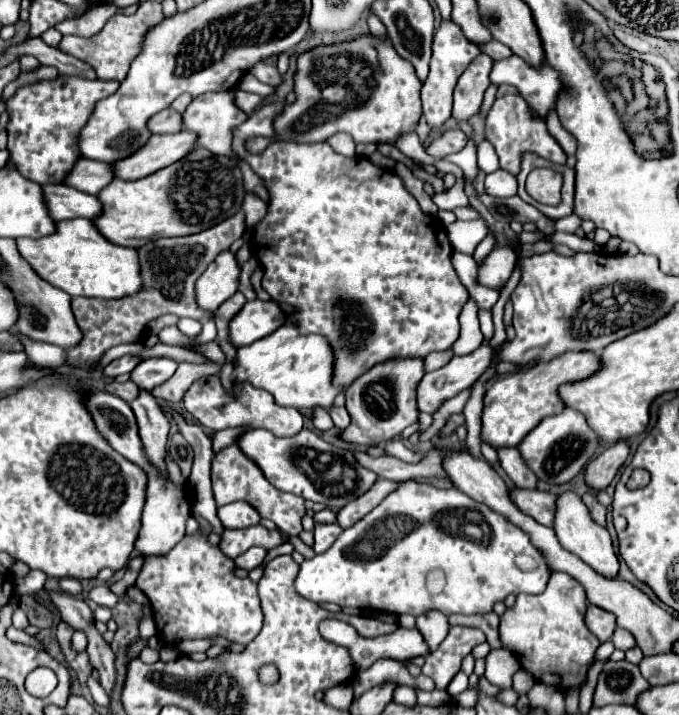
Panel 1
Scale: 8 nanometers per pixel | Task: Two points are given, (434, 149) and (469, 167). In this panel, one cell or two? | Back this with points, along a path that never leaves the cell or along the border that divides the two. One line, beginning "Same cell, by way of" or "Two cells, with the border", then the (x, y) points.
Two cells, with the border (445, 159), (447, 156), (450, 156), (451, 154), (459, 153), (460, 151), (462, 151), (462, 149), (466, 147), (467, 142), (469, 141)

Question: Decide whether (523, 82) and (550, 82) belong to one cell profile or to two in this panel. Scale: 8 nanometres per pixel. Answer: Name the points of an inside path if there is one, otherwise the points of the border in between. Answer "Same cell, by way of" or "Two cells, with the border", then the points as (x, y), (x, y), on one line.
Same cell, by way of (536, 82)

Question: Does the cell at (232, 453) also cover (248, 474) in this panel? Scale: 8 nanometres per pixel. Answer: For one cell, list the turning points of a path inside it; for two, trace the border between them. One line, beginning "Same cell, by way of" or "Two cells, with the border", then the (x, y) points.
Same cell, by way of (251, 472)

